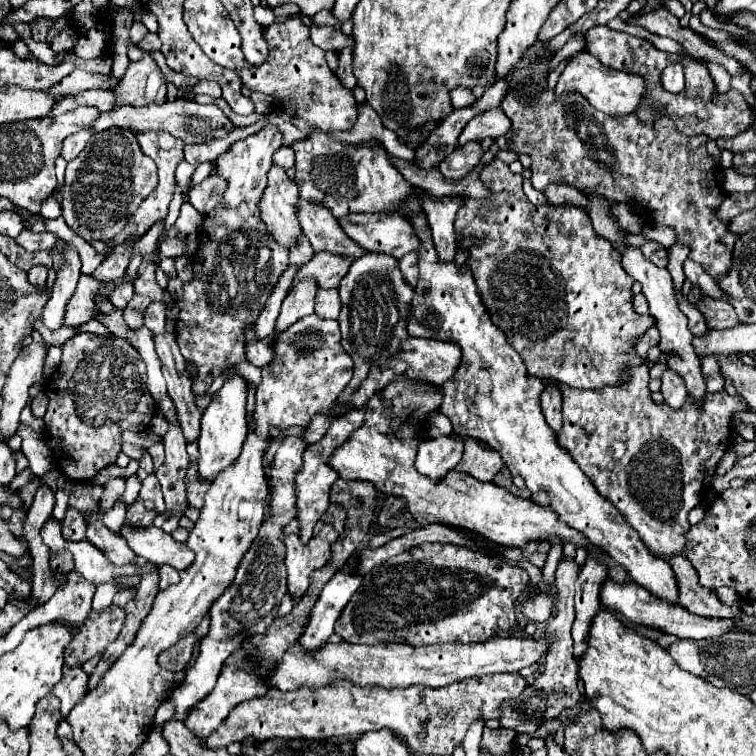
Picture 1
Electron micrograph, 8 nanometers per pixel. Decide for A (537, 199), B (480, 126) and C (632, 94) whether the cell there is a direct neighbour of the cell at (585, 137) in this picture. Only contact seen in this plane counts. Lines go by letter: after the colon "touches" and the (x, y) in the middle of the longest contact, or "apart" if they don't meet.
A: touches (533, 186)
B: touches (509, 119)
C: touches (591, 105)

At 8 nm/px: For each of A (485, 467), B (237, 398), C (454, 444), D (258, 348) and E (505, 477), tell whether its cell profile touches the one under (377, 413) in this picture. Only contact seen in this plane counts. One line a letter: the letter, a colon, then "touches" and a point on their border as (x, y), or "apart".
A: touches (472, 476)
B: apart
C: touches (425, 474)
D: apart
E: touches (509, 491)

